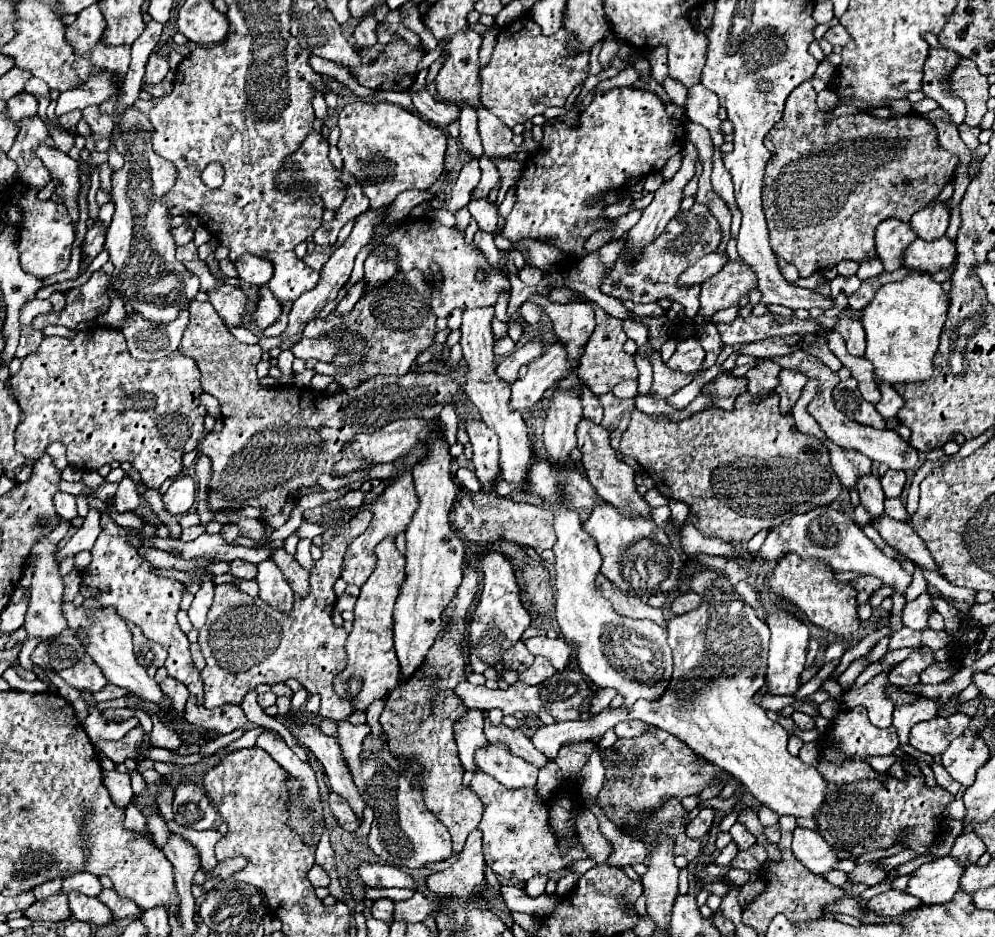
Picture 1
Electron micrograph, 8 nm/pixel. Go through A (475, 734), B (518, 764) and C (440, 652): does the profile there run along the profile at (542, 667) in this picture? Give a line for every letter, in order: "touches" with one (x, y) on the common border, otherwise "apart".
A: apart
B: apart
C: apart

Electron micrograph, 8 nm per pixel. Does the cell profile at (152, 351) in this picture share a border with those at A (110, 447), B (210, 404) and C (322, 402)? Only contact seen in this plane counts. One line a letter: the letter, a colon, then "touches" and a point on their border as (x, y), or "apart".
A: touches (135, 357)
B: apart
C: touches (184, 328)

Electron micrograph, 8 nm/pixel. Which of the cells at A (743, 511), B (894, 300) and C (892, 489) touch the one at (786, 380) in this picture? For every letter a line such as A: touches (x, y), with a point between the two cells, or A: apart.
A: touches (778, 405)
B: apart
C: apart

